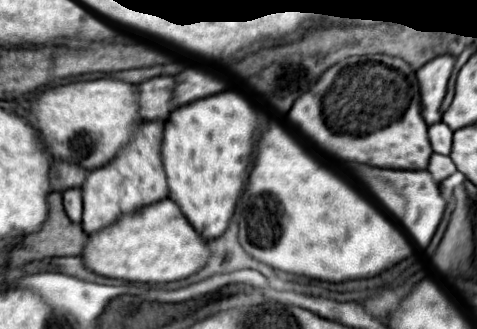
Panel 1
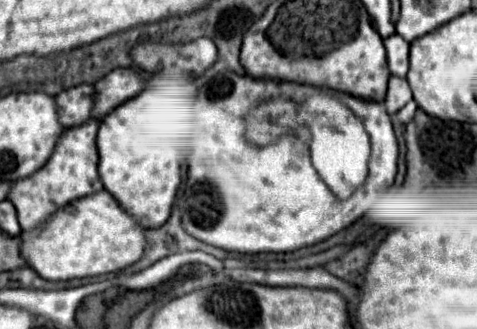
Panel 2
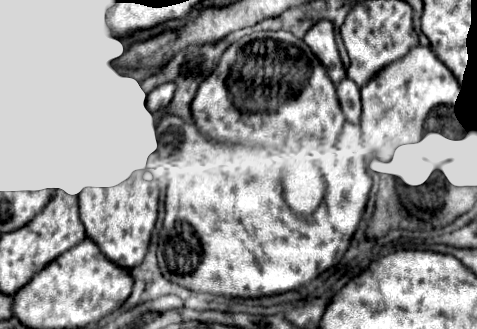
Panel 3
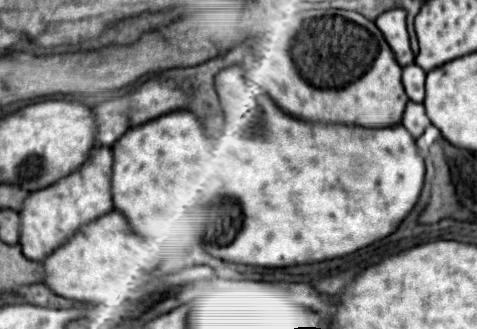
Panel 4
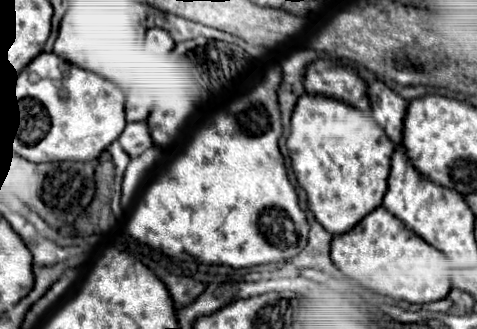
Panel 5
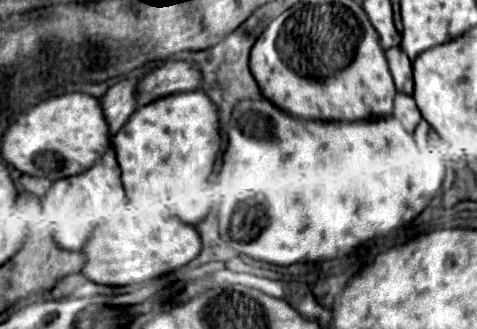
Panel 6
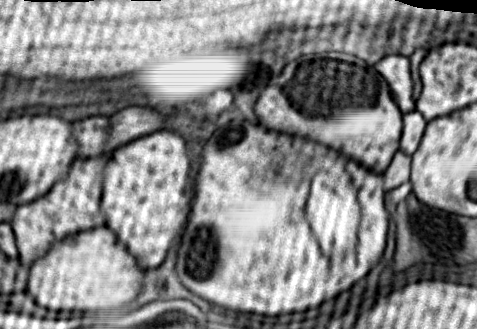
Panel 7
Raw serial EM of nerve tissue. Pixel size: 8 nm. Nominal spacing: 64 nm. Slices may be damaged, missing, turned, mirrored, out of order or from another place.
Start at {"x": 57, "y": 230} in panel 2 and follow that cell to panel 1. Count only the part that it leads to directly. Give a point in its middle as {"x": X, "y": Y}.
{"x": 155, "y": 245}

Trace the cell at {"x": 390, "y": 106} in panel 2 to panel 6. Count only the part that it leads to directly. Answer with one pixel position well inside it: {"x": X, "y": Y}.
{"x": 406, "y": 111}

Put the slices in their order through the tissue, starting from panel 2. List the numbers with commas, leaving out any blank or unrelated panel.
2, 7, 1, 3, 4, 5, 6

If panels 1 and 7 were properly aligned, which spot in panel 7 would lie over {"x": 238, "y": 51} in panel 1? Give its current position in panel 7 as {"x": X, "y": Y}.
{"x": 206, "y": 50}

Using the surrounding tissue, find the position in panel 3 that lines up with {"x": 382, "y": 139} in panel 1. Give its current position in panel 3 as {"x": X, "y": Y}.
{"x": 296, "y": 111}

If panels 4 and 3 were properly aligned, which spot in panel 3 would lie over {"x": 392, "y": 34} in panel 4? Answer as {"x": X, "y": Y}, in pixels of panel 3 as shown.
{"x": 321, "y": 48}

